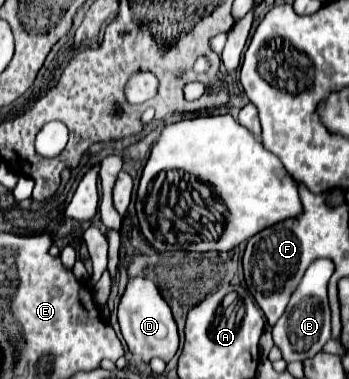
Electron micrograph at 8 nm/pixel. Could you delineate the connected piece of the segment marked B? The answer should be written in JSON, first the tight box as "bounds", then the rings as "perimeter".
{"bounds":[273,258,333,362],"perimeter":[[[325,258],[315,260],[307,268],[295,294],[291,296],[287,312],[273,326],[275,346],[281,350],[285,362],[309,360],[311,356],[315,356],[315,352],[321,352],[323,344],[331,338],[331,312],[329,312],[329,302],[327,302],[327,282],[331,274],[333,274],[331,260],[325,260]]]}

